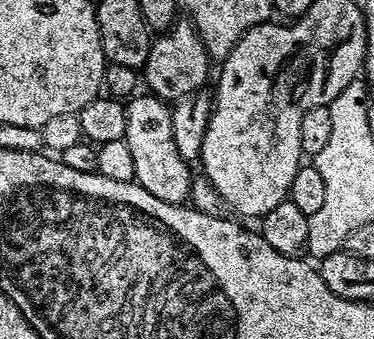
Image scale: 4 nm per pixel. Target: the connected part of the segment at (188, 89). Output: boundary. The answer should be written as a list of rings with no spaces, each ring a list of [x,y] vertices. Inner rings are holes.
[[[176,21],[151,40],[142,74],[151,94],[165,101],[179,101],[195,95],[204,87],[203,83],[208,79],[208,66],[208,50],[204,48],[196,28],[191,22]]]

